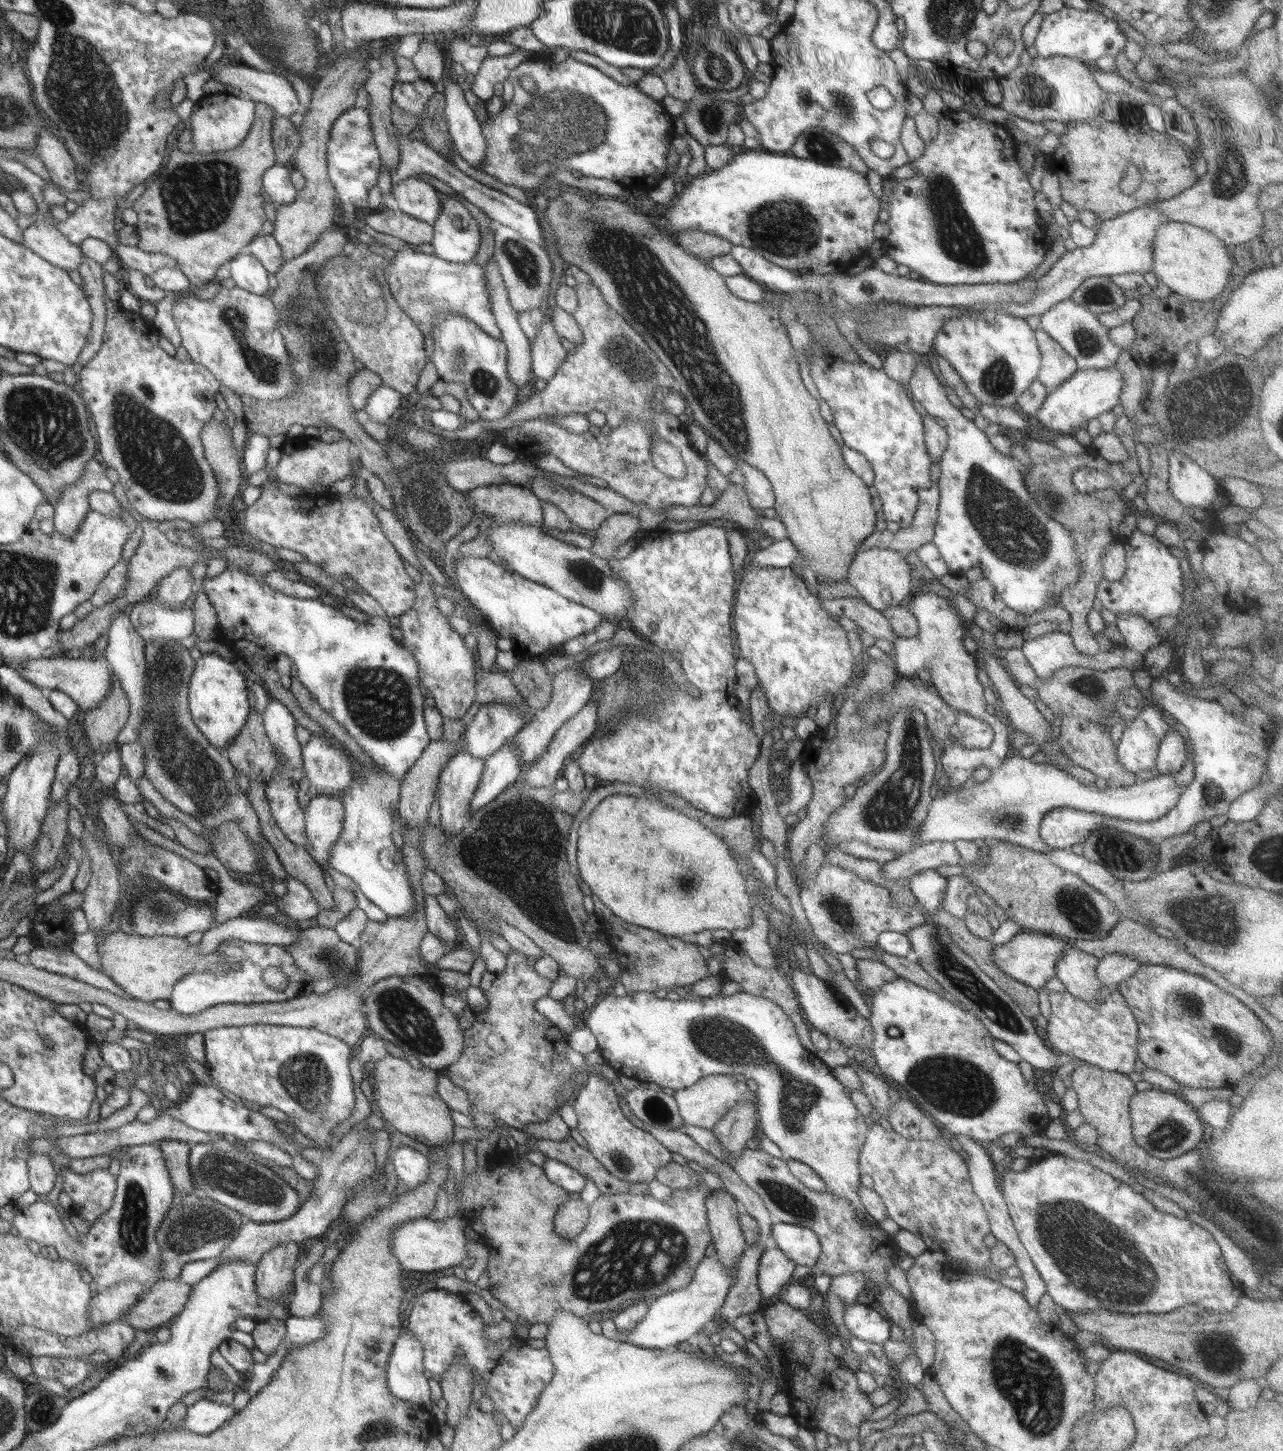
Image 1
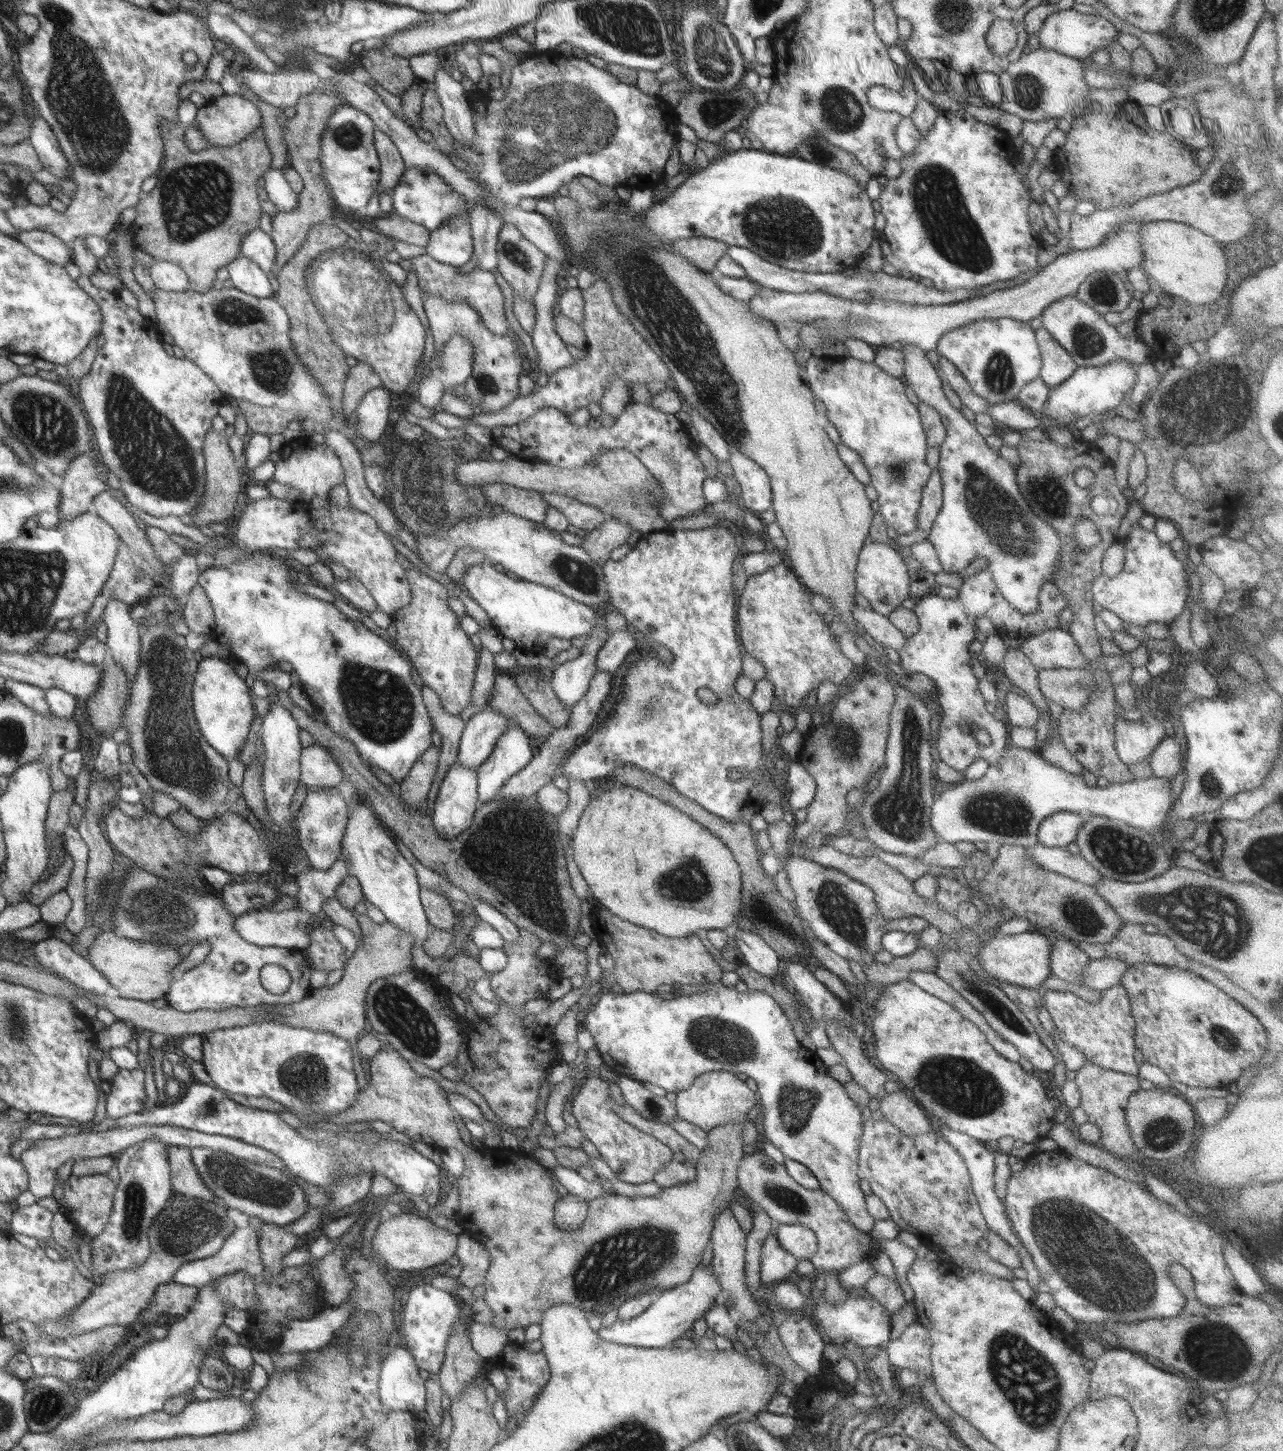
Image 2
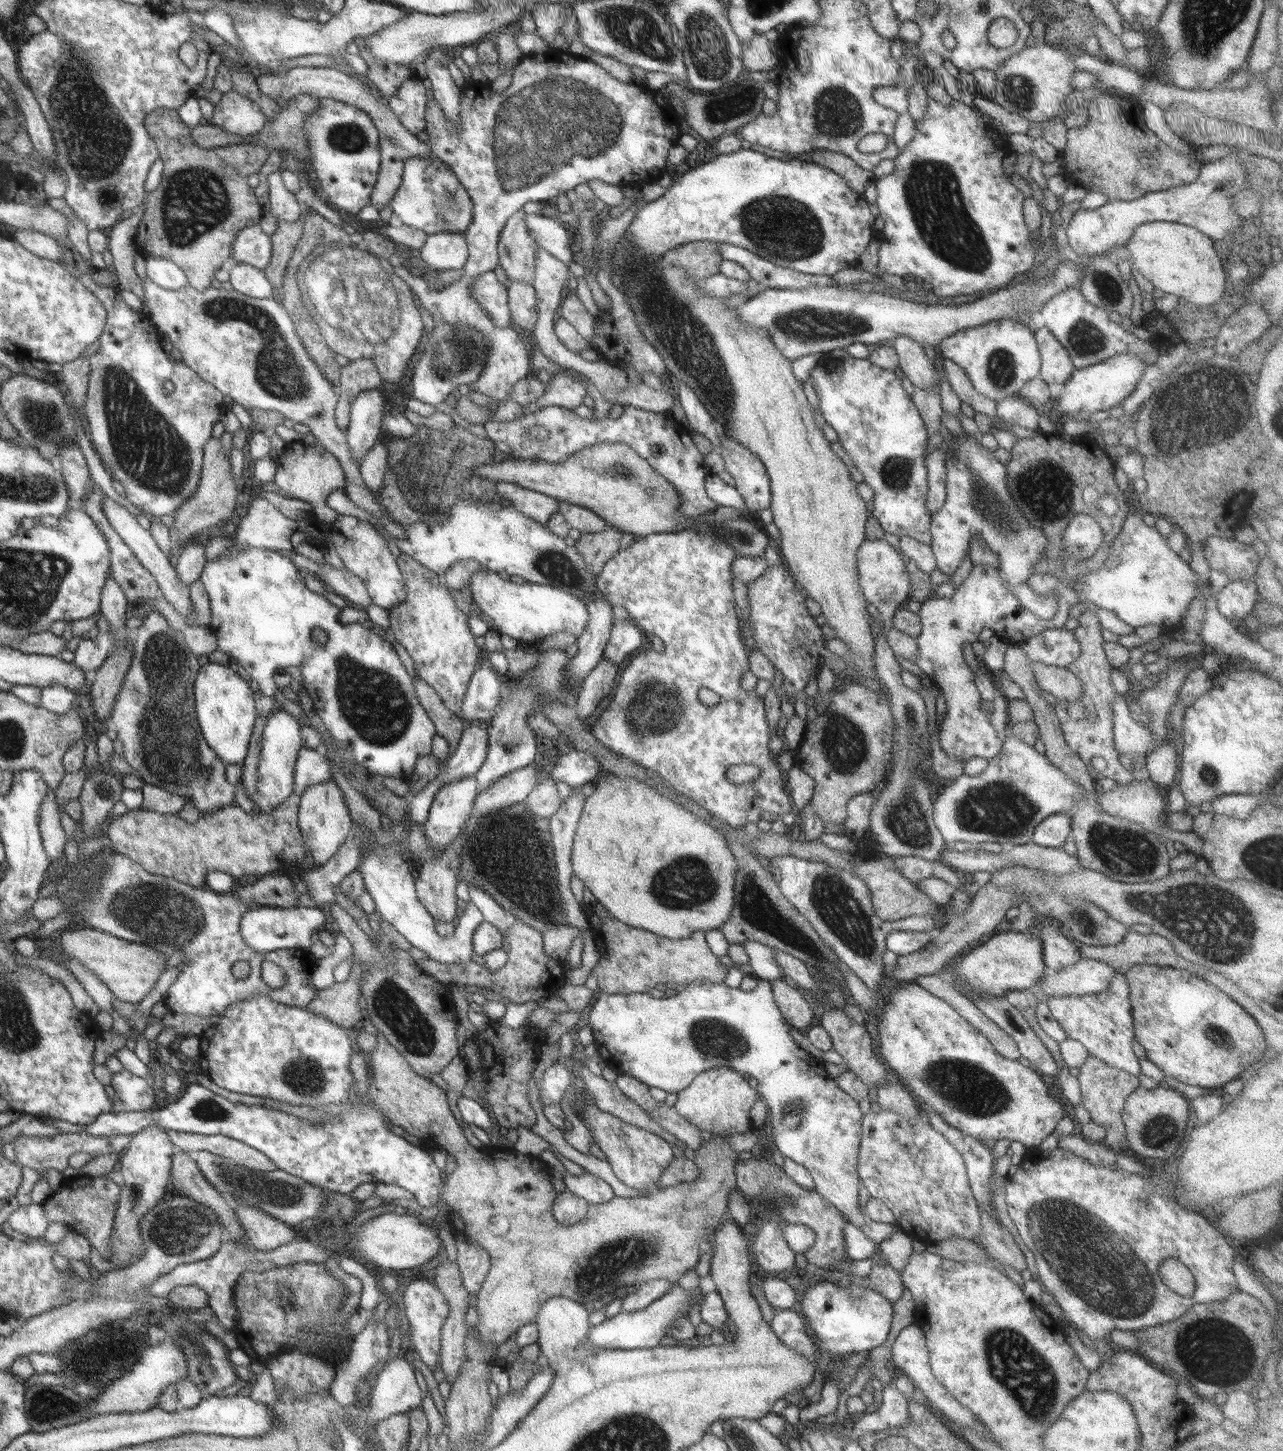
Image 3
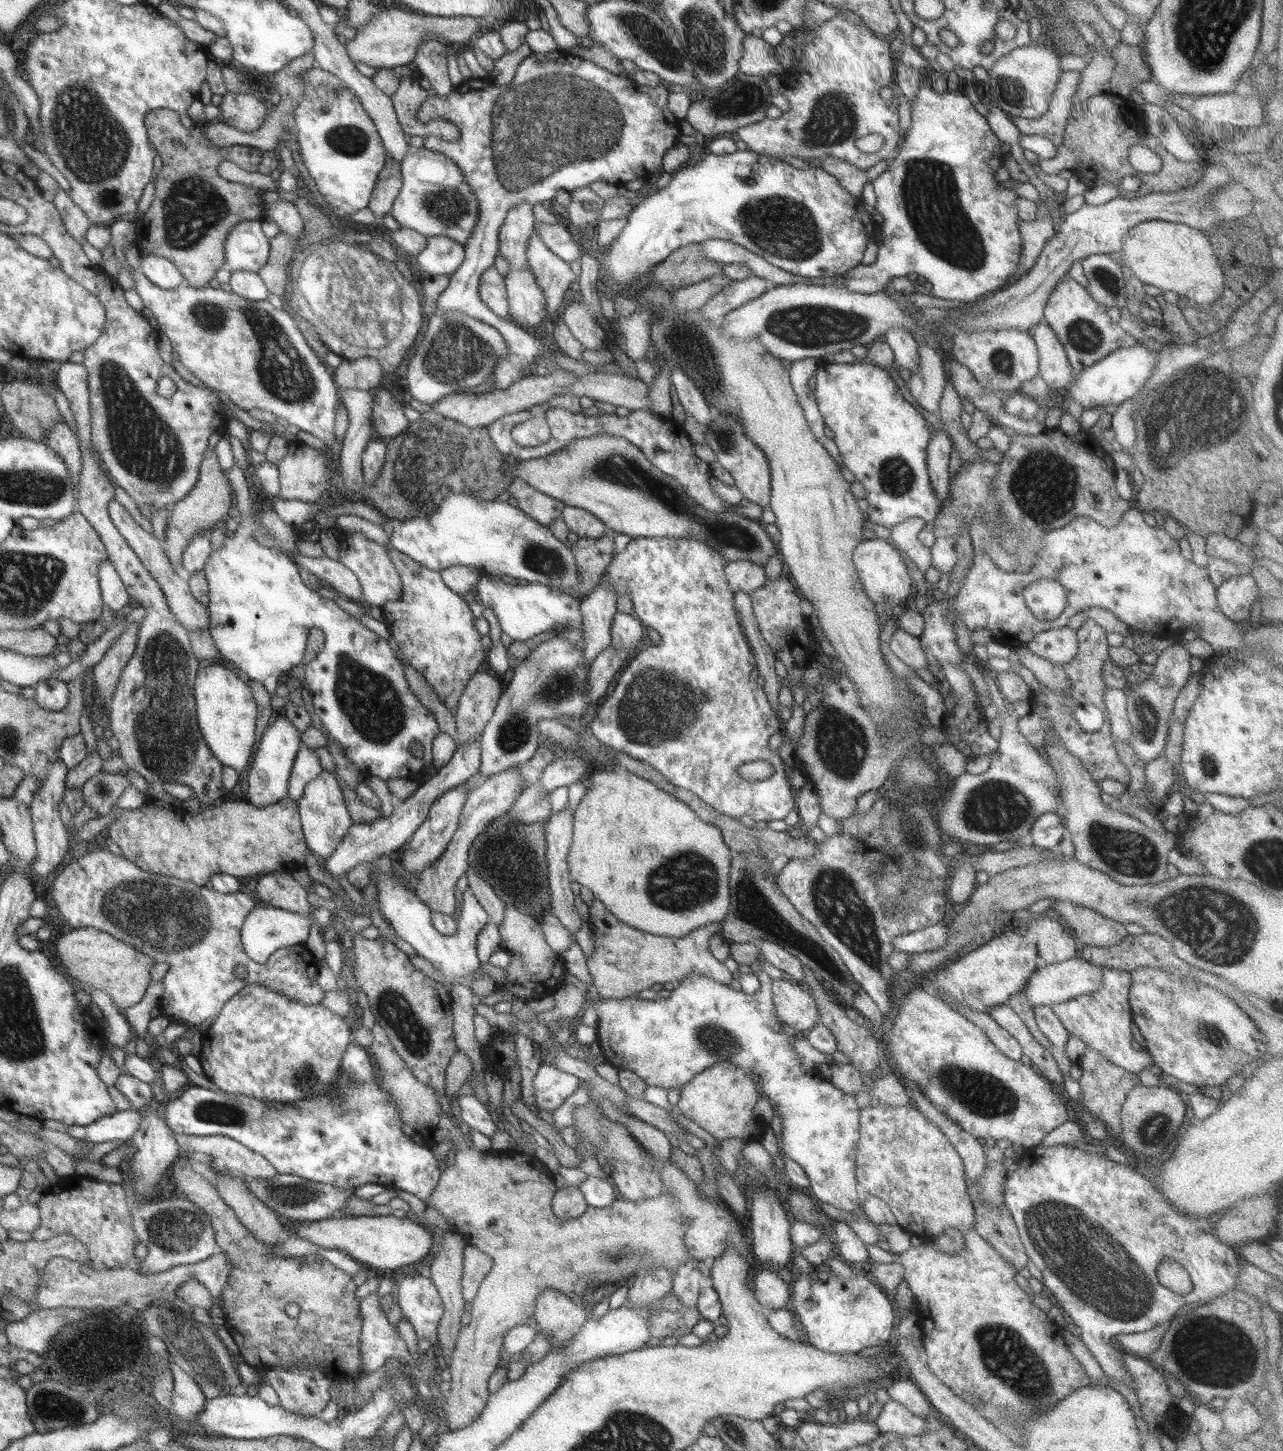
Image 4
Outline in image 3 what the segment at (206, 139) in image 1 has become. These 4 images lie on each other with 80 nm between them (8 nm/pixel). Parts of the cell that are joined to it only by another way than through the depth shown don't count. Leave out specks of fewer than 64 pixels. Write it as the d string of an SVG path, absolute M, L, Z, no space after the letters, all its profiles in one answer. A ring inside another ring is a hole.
M233 91L224 93L221 102L214 105L212 116L208 120L203 119L203 123L242 138L255 136L266 122L266 116L256 103Z

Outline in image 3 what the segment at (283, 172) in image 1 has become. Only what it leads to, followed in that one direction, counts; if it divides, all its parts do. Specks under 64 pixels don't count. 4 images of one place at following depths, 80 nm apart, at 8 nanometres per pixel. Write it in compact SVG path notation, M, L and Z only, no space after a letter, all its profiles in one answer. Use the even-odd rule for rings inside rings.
M280 170L270 173L267 179L271 213L278 220L285 220L287 223L296 222L306 206L302 202L298 202L295 193L286 188Z

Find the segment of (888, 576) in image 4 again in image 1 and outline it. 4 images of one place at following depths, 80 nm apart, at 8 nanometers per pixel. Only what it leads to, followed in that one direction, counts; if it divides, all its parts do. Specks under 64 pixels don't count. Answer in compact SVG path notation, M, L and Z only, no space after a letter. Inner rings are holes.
M888 548L858 550L858 554L854 556L848 568L846 581L856 588L862 599L880 612L898 606L904 598L912 596L910 566L904 560L904 554Z

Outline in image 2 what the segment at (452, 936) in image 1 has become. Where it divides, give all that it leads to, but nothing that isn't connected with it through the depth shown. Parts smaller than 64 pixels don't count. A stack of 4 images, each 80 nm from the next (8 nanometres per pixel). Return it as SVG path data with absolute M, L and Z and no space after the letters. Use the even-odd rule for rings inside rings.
M421 888L419 898L431 929L450 931L455 922L460 919L459 916L456 916L457 912L451 906L452 899L446 897L445 894L434 892L428 888Z

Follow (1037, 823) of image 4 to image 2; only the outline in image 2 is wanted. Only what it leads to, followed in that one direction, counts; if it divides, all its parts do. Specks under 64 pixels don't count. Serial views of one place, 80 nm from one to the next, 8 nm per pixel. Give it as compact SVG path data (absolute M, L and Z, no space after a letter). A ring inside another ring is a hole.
M1072 811L1048 815L1037 830L1037 841L1046 848L1066 848L1075 842L1085 817Z

